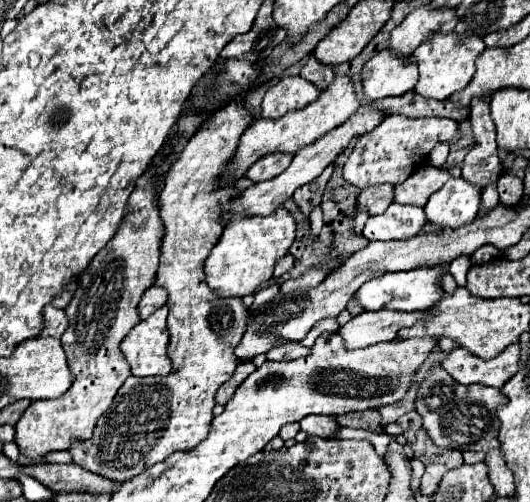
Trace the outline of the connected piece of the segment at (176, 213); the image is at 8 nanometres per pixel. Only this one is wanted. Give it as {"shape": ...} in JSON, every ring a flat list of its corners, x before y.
{"shape":[[229,103,219,113,215,113,207,125,195,133,195,137,187,143,181,157,175,161,171,171,167,173,165,187,157,199,161,221,165,225,161,239,161,263,157,269,155,285,161,285,169,293,169,359,173,361,173,371,167,377,129,377,123,387,117,391,115,403,99,417,93,437,87,441,77,441,71,445,69,453,77,465,83,469,107,477,115,483,125,483,131,477,143,473,147,467,167,459,175,451,191,451,199,445,209,433,209,425,213,421,215,407,215,391,231,379,237,357,233,349,241,341,247,325,249,311,245,309,239,297,219,297,213,289,207,289,203,261,209,251,219,241,225,221,223,215,231,211,231,201,239,197,239,189,235,189,237,179,225,177,227,163,233,159,235,149,239,147,239,137,253,123,251,111,241,103]]}

